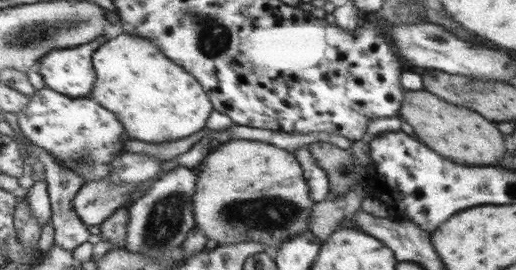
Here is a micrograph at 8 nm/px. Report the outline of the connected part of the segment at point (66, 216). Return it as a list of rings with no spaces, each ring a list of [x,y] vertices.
[[[31,142],[31,159],[39,159],[46,166],[46,183],[48,185],[49,195],[52,202],[52,226],[54,227],[54,242],[63,250],[72,251],[85,244],[91,236],[88,224],[85,224],[78,215],[74,207],[74,200],[77,194],[84,188],[86,180],[72,168],[62,164],[61,160],[49,154],[44,148],[34,145]]]

